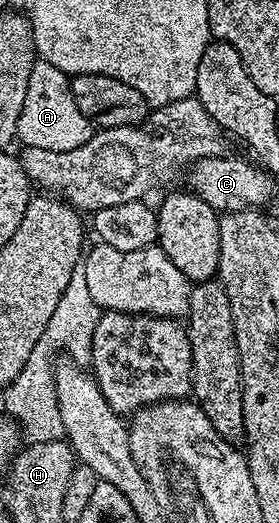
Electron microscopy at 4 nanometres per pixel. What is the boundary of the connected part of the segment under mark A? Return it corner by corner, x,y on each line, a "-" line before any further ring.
34,60
27,81
26,98
16,123
16,138
22,146
42,148
43,151
73,151
93,137
94,125
79,111
71,93
68,74
46,60

